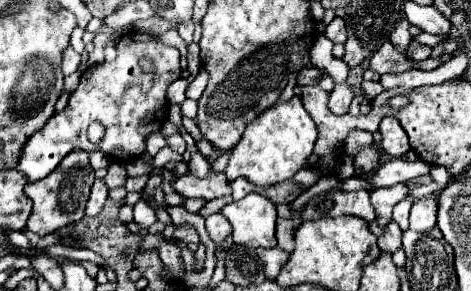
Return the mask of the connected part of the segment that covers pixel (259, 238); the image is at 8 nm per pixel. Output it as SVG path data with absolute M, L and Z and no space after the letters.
M248 194L246 198L224 206L222 214L232 224L236 244L250 248L272 248L276 244L276 206L270 198Z

